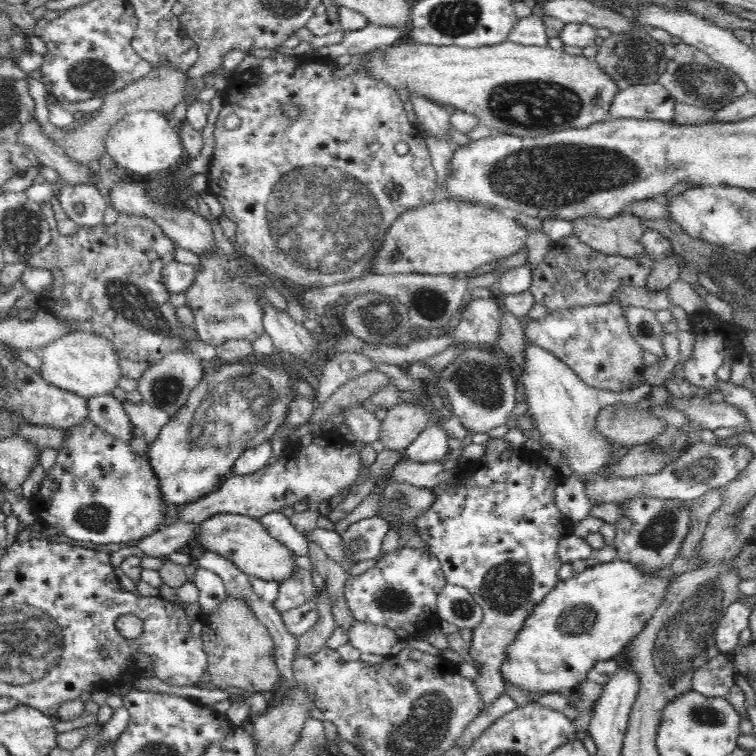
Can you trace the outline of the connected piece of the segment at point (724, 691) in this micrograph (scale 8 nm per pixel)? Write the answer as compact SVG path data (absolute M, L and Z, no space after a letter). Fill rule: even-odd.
M721 652L706 664L699 666L692 675L695 691L709 697L727 698L730 687L735 684L736 672L730 664L728 654Z

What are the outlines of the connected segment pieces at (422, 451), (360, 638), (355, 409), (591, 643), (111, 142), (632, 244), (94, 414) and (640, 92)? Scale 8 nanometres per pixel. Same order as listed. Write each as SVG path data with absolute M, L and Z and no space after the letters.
M428 424L413 443L405 448L404 455L408 460L420 463L440 461L448 452L448 439L440 424Z
M354 622L349 630L349 642L361 653L390 656L390 648L399 642L399 636L381 624Z
M358 404L347 409L342 409L342 416L345 424L355 438L370 443L379 440L380 424L382 422L376 418L373 409L364 404Z
M615 558L611 562L604 564L598 564L597 566L587 567L581 573L575 574L568 580L560 580L558 584L549 592L542 602L536 605L536 608L532 611L532 614L524 621L523 627L520 629L518 635L513 640L511 645L507 646L505 652L505 659L501 666L501 673L503 680L518 686L522 690L529 700L534 702L538 700L542 694L546 691L551 692L570 692L576 689L576 684L580 684L587 679L587 673L590 672L590 668L600 660L614 659L622 650L630 644L630 642L643 631L645 624L652 618L654 611L659 607L659 604L664 598L668 585L676 578L670 570L670 566L666 566L664 570L658 570L658 572L652 572L652 574L646 574L639 568L636 568L632 563Z
M157 110L133 112L116 122L106 141L106 152L120 167L133 174L146 177L162 175L175 169L176 162L182 158L182 143L176 124L165 117L165 113Z
M630 210L609 219L582 217L573 220L573 234L584 244L609 255L646 255L641 238L645 228Z
M112 393L87 399L88 419L105 432L129 444L134 437L134 425L123 407Z
M659 83L636 84L617 92L607 118L663 120L671 122L675 115L675 98Z

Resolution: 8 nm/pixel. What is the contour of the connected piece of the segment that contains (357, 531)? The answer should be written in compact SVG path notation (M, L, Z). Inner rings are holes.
M376 515L351 524L341 534L348 559L356 563L365 559L375 559L380 554L382 540L388 534L388 530L387 522Z

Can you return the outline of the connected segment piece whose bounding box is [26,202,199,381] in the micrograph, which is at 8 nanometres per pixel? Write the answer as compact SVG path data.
M39 202L38 204L41 206L42 212L48 221L49 229L51 230L51 241L40 252L29 256L26 264L35 266L36 268L46 268L52 273L52 275L54 275L52 288L50 288L48 292L40 294L40 302L42 302L44 308L48 308L48 310L52 312L52 315L64 319L64 321L66 321L74 331L94 333L103 336L108 339L108 341L112 342L114 344L114 349L116 349L116 355L118 355L118 359L120 359L121 376L126 378L134 378L134 380L139 381L140 377L148 367L154 366L156 362L160 362L160 360L164 359L164 356L168 356L170 352L181 350L181 352L187 352L187 354L194 355L190 348L192 348L192 344L196 344L196 340L199 340L198 334L196 330L192 330L190 327L184 327L184 325L180 323L180 320L176 317L176 308L169 303L170 293L168 293L168 290L166 290L164 282L162 281L163 268L168 263L174 261L173 250L175 243L170 237L167 237L162 232L160 226L154 223L152 218L130 215L128 213L119 213L116 221L112 225L105 225L103 222L93 227L80 225L76 234L72 234L72 236L64 236L63 234L60 234L60 231L57 229L57 222L55 221L54 211L52 210L50 202Z

